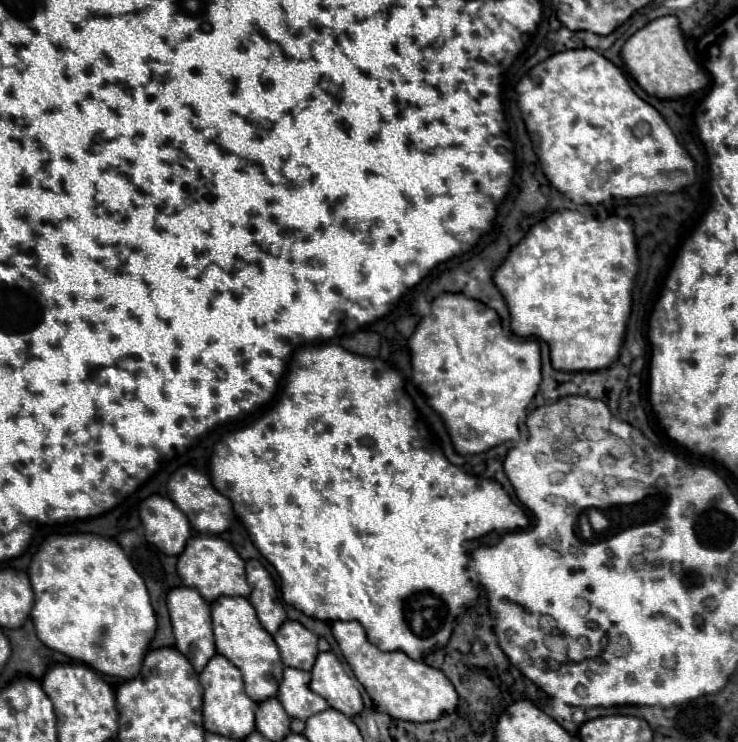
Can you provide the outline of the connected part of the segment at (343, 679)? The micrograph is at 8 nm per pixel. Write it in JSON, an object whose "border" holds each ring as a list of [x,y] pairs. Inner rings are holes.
{"border":[[[319,653],[311,671],[311,689],[321,695],[329,707],[349,719],[363,709],[363,699],[355,681],[347,675],[335,653]]]}

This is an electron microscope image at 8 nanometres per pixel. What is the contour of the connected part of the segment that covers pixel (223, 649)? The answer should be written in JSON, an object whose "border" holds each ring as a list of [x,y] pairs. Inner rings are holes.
{"border":[[[221,597],[211,605],[211,613],[217,653],[227,657],[243,673],[247,695],[255,703],[265,701],[265,697],[275,697],[277,685],[281,683],[283,663],[273,637],[261,627],[251,601],[247,597]]]}

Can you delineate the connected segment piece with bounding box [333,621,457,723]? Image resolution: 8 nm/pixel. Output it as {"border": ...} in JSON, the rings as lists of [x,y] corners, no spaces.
{"border":[[[335,621],[333,635],[359,683],[365,687],[377,709],[387,713],[389,717],[427,723],[437,721],[445,713],[453,713],[453,709],[457,707],[457,691],[439,669],[429,667],[423,661],[413,661],[401,651],[385,653],[377,649],[367,641],[365,629],[359,621]]]}

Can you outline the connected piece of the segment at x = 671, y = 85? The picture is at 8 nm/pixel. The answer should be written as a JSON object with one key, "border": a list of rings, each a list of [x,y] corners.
{"border":[[[675,15],[659,17],[639,29],[621,49],[621,57],[633,75],[633,79],[641,85],[641,89],[659,99],[679,99],[689,93],[695,93],[707,87],[709,77],[703,69],[693,61],[685,47],[683,31],[679,29],[679,19]]]}

